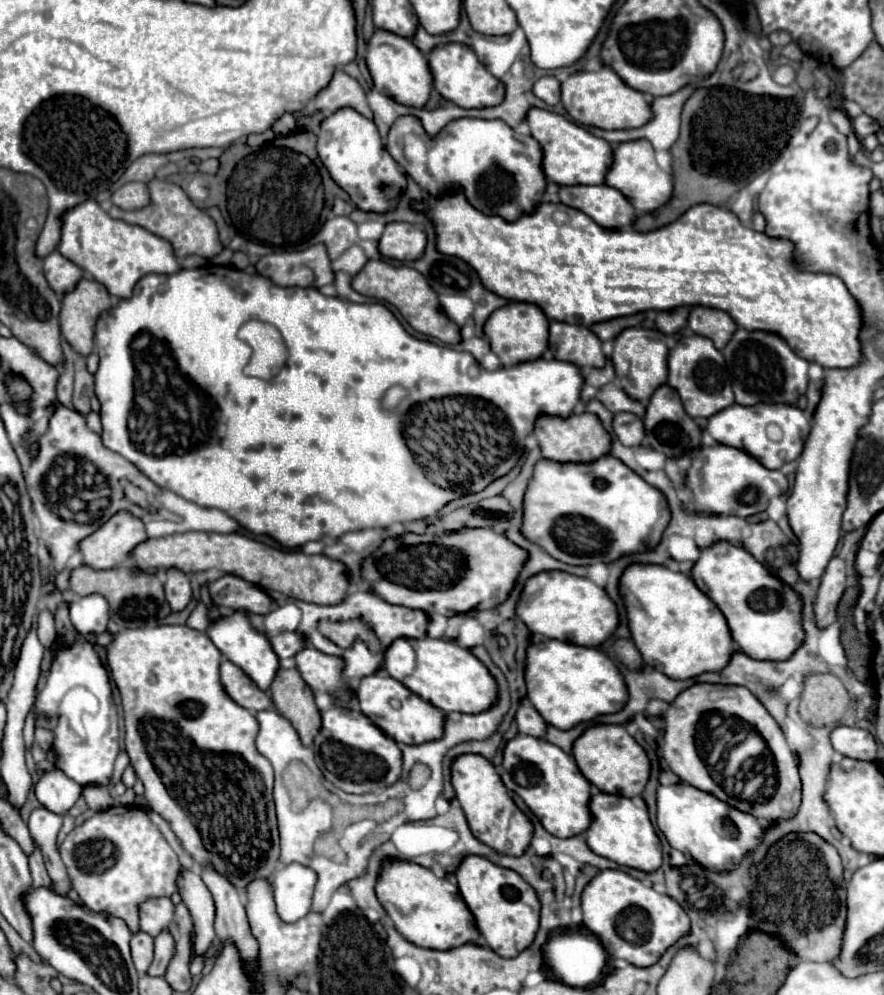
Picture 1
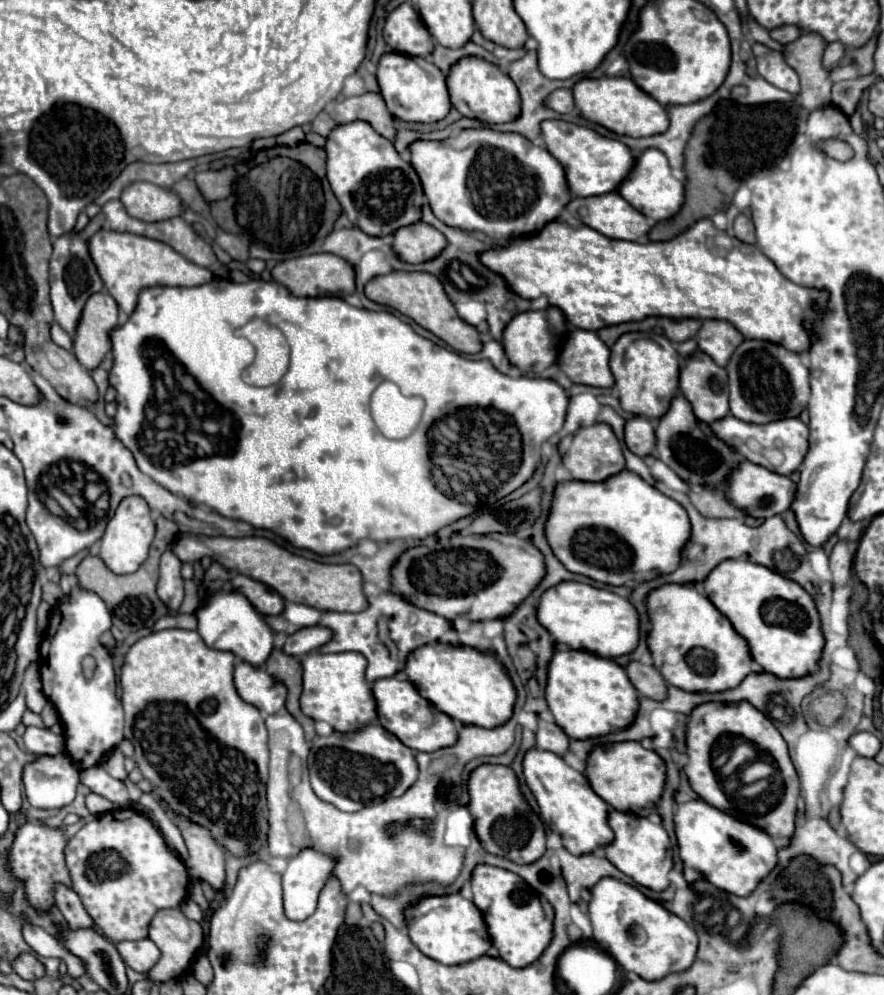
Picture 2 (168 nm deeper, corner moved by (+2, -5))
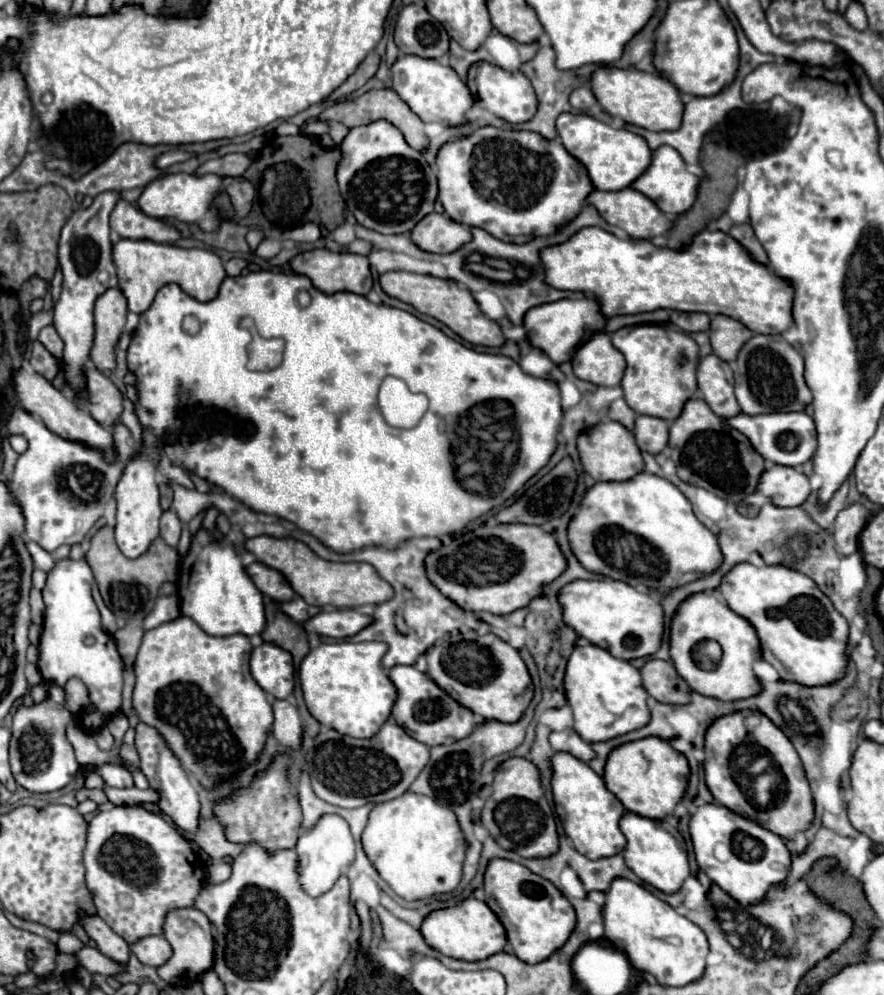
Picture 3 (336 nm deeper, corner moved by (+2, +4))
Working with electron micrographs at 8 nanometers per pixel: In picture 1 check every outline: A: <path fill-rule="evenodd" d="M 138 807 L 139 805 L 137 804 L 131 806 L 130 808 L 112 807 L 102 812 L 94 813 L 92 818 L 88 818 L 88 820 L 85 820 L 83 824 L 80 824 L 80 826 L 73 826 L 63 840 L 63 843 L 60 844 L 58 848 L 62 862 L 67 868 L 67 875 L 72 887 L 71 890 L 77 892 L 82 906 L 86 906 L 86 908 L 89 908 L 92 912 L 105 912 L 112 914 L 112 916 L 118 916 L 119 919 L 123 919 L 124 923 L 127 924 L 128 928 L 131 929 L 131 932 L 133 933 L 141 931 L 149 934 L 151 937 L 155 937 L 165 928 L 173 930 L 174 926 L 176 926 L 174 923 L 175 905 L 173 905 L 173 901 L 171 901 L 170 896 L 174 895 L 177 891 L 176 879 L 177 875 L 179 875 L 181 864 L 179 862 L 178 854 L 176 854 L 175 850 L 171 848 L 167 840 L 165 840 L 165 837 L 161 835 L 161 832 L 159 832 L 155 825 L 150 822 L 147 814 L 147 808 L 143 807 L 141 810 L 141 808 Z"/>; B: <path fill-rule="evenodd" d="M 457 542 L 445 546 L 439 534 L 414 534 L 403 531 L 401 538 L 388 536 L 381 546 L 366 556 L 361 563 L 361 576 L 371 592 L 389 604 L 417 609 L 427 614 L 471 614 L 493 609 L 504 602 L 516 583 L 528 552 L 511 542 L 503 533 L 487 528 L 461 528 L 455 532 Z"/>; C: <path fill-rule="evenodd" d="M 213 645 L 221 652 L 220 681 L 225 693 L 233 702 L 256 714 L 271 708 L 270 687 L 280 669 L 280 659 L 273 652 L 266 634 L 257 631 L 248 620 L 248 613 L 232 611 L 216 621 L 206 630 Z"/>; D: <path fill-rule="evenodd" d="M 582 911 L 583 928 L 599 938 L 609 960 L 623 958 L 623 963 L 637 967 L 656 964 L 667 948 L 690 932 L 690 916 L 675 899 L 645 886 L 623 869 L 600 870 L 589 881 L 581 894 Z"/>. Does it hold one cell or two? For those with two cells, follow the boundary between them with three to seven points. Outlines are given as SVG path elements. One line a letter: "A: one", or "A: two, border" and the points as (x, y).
A: two, border (169, 897), (147, 898), (137, 907), (139, 930)
B: one
C: two, border (223, 659), (226, 658), (232, 661), (260, 689), (268, 692)
D: one

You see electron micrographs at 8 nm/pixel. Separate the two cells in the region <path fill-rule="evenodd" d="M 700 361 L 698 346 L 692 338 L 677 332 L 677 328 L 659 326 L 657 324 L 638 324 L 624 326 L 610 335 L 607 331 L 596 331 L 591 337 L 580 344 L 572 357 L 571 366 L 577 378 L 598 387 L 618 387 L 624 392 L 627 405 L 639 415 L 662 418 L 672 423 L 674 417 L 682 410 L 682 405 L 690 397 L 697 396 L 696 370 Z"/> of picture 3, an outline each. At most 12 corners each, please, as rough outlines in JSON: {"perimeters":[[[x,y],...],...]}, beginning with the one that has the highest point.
{"perimeters":[[[624,326],[621,388],[672,423],[697,396],[698,346],[677,328]],[[607,331],[591,334],[570,362],[577,378],[620,386],[625,357]]]}

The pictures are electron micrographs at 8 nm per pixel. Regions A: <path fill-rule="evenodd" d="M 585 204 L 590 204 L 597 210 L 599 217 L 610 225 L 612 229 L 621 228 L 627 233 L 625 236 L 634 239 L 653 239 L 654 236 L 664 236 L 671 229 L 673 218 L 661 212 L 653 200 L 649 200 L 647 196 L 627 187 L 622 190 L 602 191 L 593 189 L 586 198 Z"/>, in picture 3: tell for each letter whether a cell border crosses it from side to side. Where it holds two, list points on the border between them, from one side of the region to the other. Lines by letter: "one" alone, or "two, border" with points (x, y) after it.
A: one

